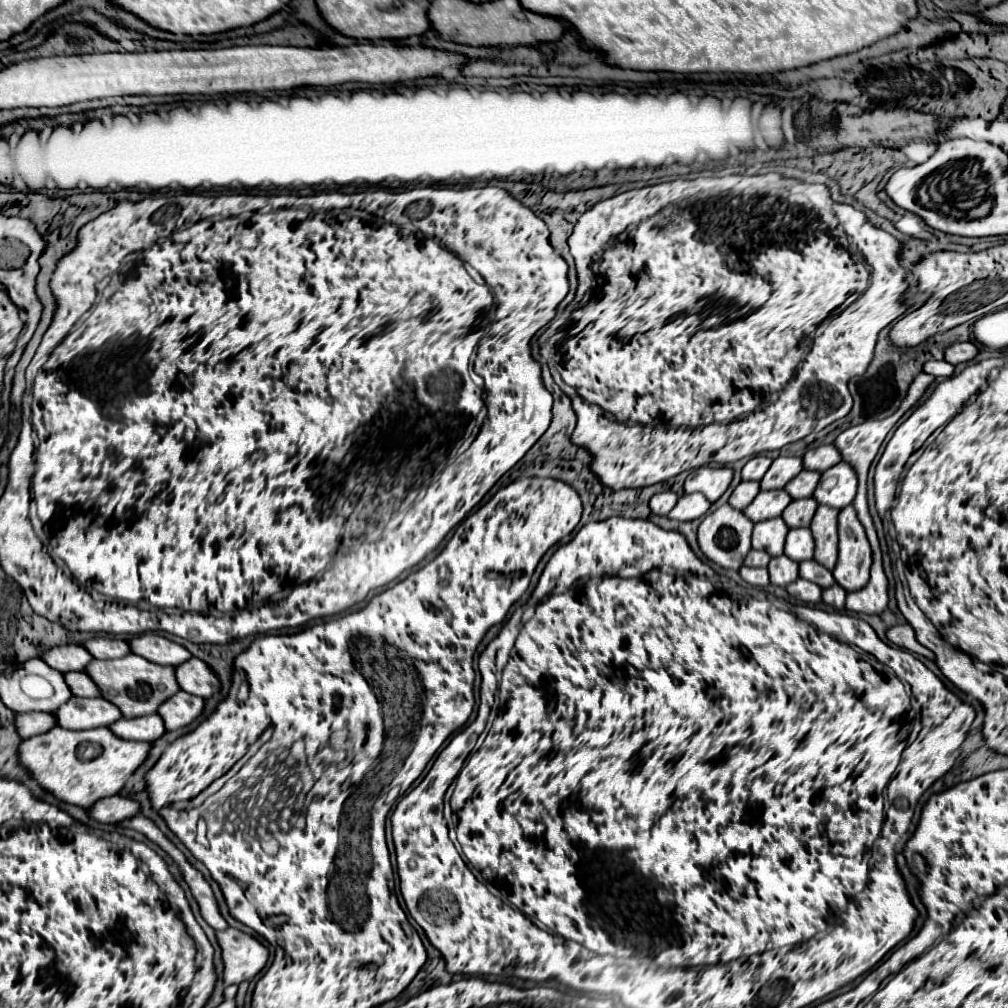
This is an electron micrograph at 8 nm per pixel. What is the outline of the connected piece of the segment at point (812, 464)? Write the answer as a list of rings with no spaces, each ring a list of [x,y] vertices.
[[[834,444],[828,446],[818,446],[814,450],[808,450],[802,456],[802,464],[804,470],[814,470],[814,472],[824,472],[828,468],[832,468],[834,464],[840,462],[840,452],[836,452]]]

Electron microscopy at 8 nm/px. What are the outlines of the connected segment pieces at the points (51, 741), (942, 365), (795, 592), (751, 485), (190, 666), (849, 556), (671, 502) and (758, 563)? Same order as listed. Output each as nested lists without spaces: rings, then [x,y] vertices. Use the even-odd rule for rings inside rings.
[[[54,726],[46,734],[38,734],[28,740],[22,740],[18,748],[18,762],[22,768],[30,772],[36,784],[42,784],[42,788],[54,794],[58,800],[80,808],[90,808],[90,804],[94,804],[96,800],[118,794],[118,790],[128,782],[130,774],[134,774],[136,768],[146,760],[148,752],[150,752],[150,744],[120,740],[108,728],[74,732],[74,730],[62,730],[60,726]],[[80,742],[98,744],[102,748],[102,754],[94,760],[78,760],[76,748]]]
[[[932,360],[932,362],[926,362],[924,364],[924,370],[922,372],[926,372],[926,374],[932,374],[932,376],[936,376],[936,378],[950,378],[952,376],[952,372],[954,372],[954,366],[952,364],[948,364],[948,362],[936,362],[936,360]]]
[[[796,580],[794,584],[786,586],[788,594],[804,604],[818,604],[820,596],[822,596],[822,588],[818,588],[816,584],[810,584],[808,580]]]
[[[740,482],[740,484],[734,488],[728,504],[730,504],[732,508],[736,508],[736,510],[744,510],[744,508],[754,500],[754,496],[756,496],[758,492],[760,492],[758,482]]]
[[[190,658],[176,666],[176,680],[180,690],[200,698],[210,698],[220,688],[216,674],[198,658]]]
[[[854,508],[844,510],[838,514],[838,562],[832,574],[846,592],[856,592],[868,584],[872,552]]]
[[[660,492],[660,494],[654,494],[652,500],[650,500],[650,510],[652,514],[658,514],[658,516],[666,516],[674,506],[676,506],[676,500],[678,496],[674,492]]]
[[[750,550],[746,560],[744,560],[744,566],[754,566],[754,568],[766,568],[766,564],[770,562],[770,556],[762,550]]]

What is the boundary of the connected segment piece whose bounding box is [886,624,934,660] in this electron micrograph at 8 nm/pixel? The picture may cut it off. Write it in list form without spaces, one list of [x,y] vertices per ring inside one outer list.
[[[908,624],[888,628],[886,638],[888,638],[892,644],[896,644],[896,646],[912,652],[912,654],[918,654],[918,656],[924,656],[924,658],[934,660],[934,654],[932,654],[928,648],[922,648],[922,644],[918,644],[918,642],[914,640],[914,632],[908,628]]]

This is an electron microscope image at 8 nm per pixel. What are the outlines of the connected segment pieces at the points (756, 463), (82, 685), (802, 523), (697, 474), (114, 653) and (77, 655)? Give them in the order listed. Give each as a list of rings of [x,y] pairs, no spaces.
[[[754,456],[746,462],[746,466],[742,468],[742,480],[762,480],[762,476],[766,474],[766,470],[770,468],[772,460],[766,456]]]
[[[66,672],[64,682],[74,696],[100,696],[98,688],[94,688],[94,682],[84,672]]]
[[[802,498],[792,500],[786,506],[786,512],[782,512],[782,520],[788,528],[806,528],[810,526],[810,520],[818,508],[818,502],[814,498]]]
[[[698,468],[688,474],[684,482],[684,492],[702,492],[708,502],[716,502],[726,492],[730,480],[730,468]]]
[[[96,636],[90,638],[86,642],[82,642],[82,646],[94,656],[94,658],[122,658],[126,654],[130,654],[130,648],[124,640],[120,638],[104,638],[104,636]]]
[[[70,644],[70,646],[56,646],[50,648],[46,652],[40,654],[40,658],[52,668],[52,666],[74,666],[74,670],[84,668],[92,656],[78,644]]]

